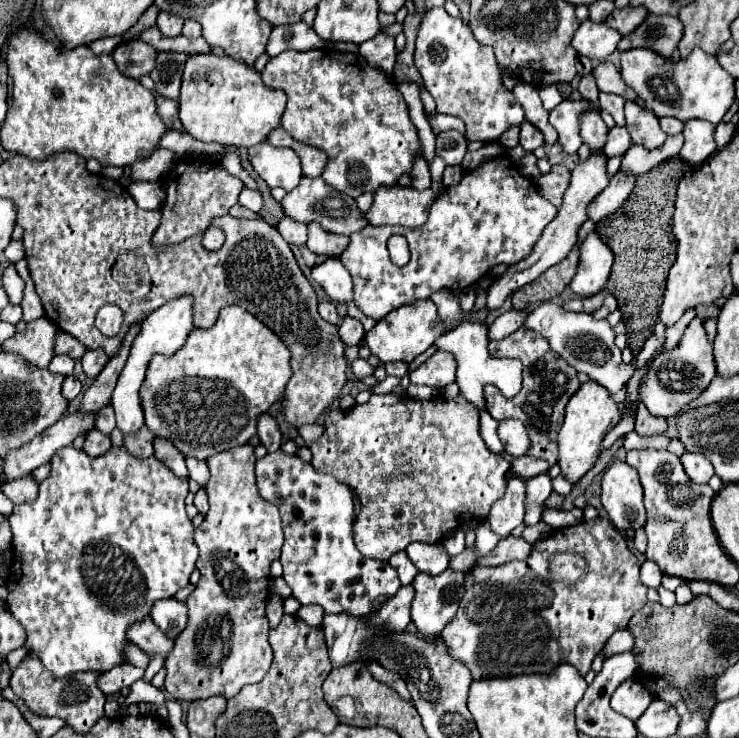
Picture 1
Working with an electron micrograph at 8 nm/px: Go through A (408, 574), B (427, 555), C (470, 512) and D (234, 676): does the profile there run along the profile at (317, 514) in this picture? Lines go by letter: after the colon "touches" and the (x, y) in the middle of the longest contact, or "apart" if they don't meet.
A: touches (395, 571)
B: apart
C: touches (359, 550)
D: touches (273, 505)

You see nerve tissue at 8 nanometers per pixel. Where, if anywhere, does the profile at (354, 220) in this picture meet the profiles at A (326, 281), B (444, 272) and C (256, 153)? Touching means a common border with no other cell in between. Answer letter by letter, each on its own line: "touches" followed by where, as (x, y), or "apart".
A: apart
B: touches (359, 230)
C: touches (296, 185)

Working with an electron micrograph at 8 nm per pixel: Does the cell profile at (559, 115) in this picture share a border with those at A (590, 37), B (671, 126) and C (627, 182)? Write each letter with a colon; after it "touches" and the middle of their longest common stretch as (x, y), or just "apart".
A: apart
B: apart
C: apart

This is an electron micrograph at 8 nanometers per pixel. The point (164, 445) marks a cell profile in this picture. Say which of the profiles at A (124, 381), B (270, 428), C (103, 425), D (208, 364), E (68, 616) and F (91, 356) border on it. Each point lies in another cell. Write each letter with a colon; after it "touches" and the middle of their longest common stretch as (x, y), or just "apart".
A: apart
B: apart
C: apart
D: touches (172, 444)
E: touches (169, 468)
F: apart

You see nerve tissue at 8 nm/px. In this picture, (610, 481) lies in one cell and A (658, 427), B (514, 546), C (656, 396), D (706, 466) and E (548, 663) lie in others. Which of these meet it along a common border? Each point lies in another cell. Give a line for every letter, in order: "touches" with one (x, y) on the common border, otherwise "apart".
A: apart
B: apart
C: apart
D: apart
E: touches (615, 526)

